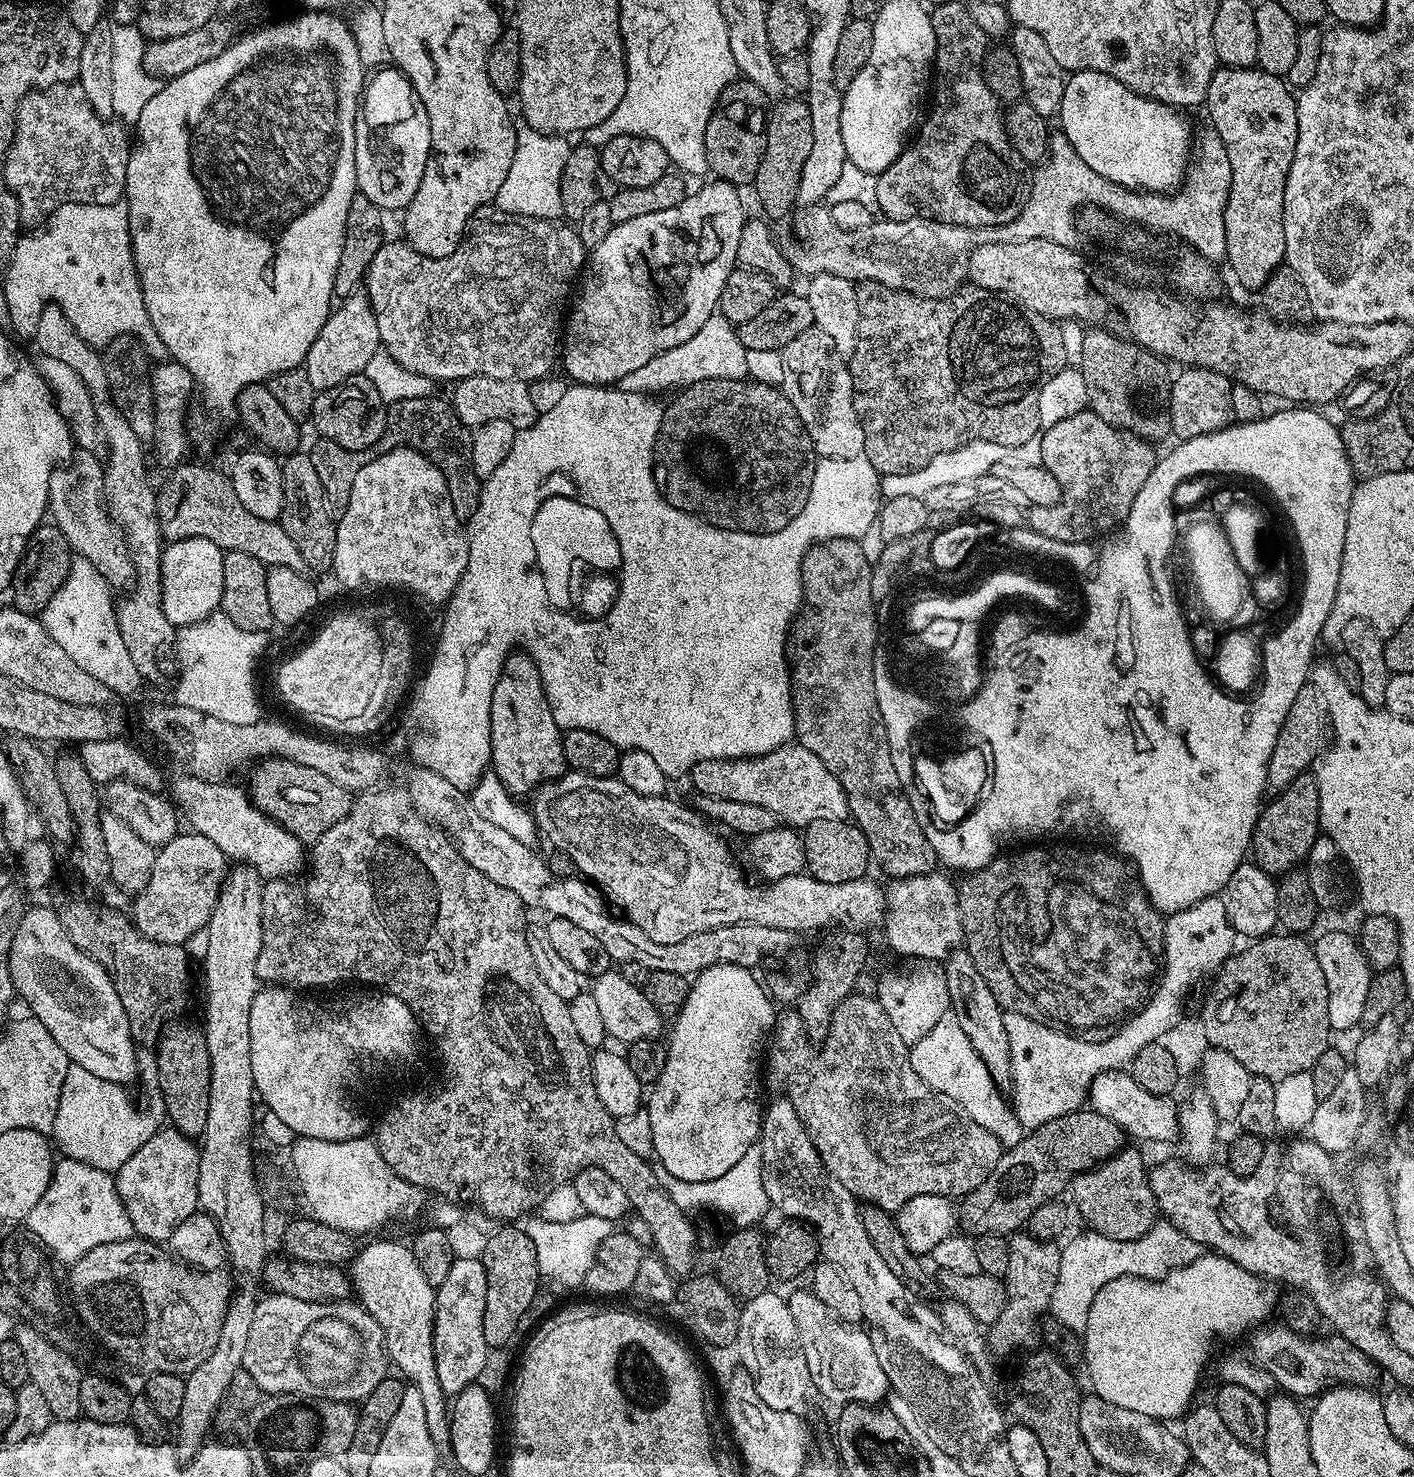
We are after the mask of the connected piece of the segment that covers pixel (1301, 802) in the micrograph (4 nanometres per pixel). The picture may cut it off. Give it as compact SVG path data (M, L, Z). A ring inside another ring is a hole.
M1311 771L1304 772L1294 778L1294 782L1286 786L1286 790L1273 795L1271 799L1261 807L1260 816L1256 819L1250 852L1261 870L1273 878L1279 878L1307 861L1308 851L1314 846L1321 831L1318 782L1315 775Z

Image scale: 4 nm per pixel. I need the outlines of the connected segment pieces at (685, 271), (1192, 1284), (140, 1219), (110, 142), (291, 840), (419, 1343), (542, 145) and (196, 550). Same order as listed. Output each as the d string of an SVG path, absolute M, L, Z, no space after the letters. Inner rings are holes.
M713 179L712 184L704 184L700 189L689 191L688 197L671 210L661 210L659 214L645 214L642 218L630 218L630 222L613 224L610 234L598 242L596 248L591 249L586 260L586 267L582 273L582 279L578 284L578 291L570 304L570 311L566 316L566 327L562 333L562 368L568 371L568 376L580 386L616 386L619 385L626 374L639 370L645 362L650 362L658 354L666 350L674 350L674 346L682 346L689 338L694 338L706 318L710 318L717 311L722 294L722 286L726 286L726 278L737 267L736 255L738 254L738 238L740 237L740 225L746 219L746 213L740 209L740 196L735 187L726 184L722 180Z
M1201 1254L1194 1262L1186 1266L1176 1268L1168 1276L1160 1280L1143 1280L1137 1276L1119 1276L1098 1294L1094 1294L1094 1302L1090 1302L1090 1318L1086 1318L1086 1326L1082 1333L1082 1343L1084 1345L1083 1367L1088 1367L1088 1380L1092 1383L1091 1391L1100 1396L1108 1404L1122 1406L1122 1410L1138 1410L1138 1414L1146 1414L1150 1418L1161 1422L1172 1422L1172 1419L1183 1417L1185 1413L1193 1407L1197 1399L1196 1387L1200 1384L1200 1375L1204 1372L1204 1367L1208 1364L1208 1355L1212 1352L1212 1343L1215 1340L1236 1340L1240 1335L1251 1333L1253 1330L1261 1327L1269 1319L1272 1311L1274 1313L1278 1308L1278 1294L1272 1288L1264 1288L1265 1281L1254 1272L1248 1272L1242 1266L1238 1266L1232 1260L1227 1260L1225 1256L1219 1254Z
M161 1127L126 1161L126 1166L114 1173L117 1194L133 1223L137 1237L153 1242L168 1242L178 1226L198 1212L198 1162L200 1150L197 1141L184 1136L177 1128Z
M79 82L70 84L56 84L53 88L41 88L27 92L22 98L22 102L16 107L16 129L14 130L14 138L10 142L8 151L3 153L2 169L5 172L5 182L8 188L17 198L17 204L20 207L20 223L28 226L28 224L36 224L32 226L40 226L47 221L54 210L58 210L58 206L63 204L114 204L123 197L124 187L126 186L126 166L128 165L128 153L130 151L130 136L124 133L125 125L120 122L116 124L108 124L105 117L98 115L90 106L90 102L86 98L86 94L82 90Z
M180 774L172 792L183 819L192 823L189 825L194 831L210 838L210 842L214 842L214 846L218 846L225 857L232 859L233 856L236 862L252 868L261 878L292 878L303 864L305 867L305 845L278 821L264 815L264 811L253 804L252 797L243 787L235 788L232 782L215 784L209 780L200 780L197 776Z
M378 1240L355 1253L350 1261L350 1288L361 1308L368 1311L382 1326L384 1346L393 1365L400 1367L399 1375L411 1387L422 1394L422 1406L426 1406L426 1426L437 1453L449 1455L450 1404L444 1391L438 1386L438 1374L434 1366L432 1323L436 1305L436 1289L426 1282L426 1274L418 1270L414 1254L407 1243L395 1244L392 1240Z
M523 118L517 119L515 125L514 162L510 162L510 171L506 173L502 186L498 186L495 207L519 216L557 219L561 215L560 179L570 151L569 141L563 136L547 136L545 132L535 132Z
M206 538L171 541L162 554L162 610L166 618L182 629L212 615L222 598L222 562L225 549Z

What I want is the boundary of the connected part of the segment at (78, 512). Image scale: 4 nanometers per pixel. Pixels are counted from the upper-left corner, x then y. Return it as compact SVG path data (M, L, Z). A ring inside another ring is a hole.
M76 448L71 460L52 471L48 512L51 523L66 534L66 542L73 553L90 561L94 570L98 570L98 574L102 574L113 589L120 590L124 583L125 587L133 579L128 546L108 512L108 505L104 503L104 465L97 453Z

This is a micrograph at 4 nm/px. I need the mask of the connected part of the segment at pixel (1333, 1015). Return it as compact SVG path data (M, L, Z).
M1324 932L1314 940L1318 966L1326 974L1330 998L1330 1026L1333 1033L1348 1032L1360 1019L1365 1019L1366 998L1372 992L1374 969L1360 949L1359 939L1348 932Z

